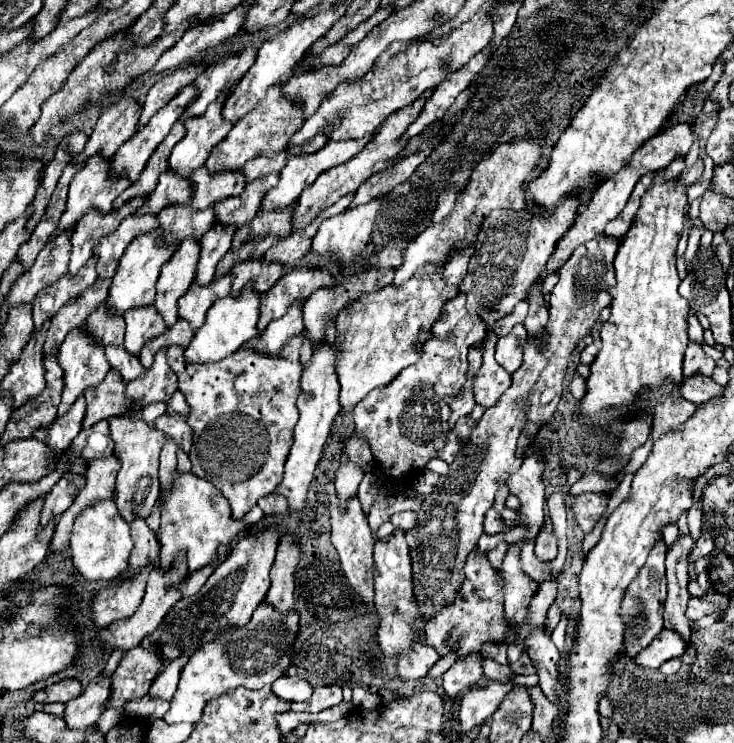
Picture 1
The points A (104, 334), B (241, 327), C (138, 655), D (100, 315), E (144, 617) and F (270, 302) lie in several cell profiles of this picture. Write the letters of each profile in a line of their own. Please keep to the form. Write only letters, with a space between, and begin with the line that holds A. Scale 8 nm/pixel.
A D
B
C
E
F

